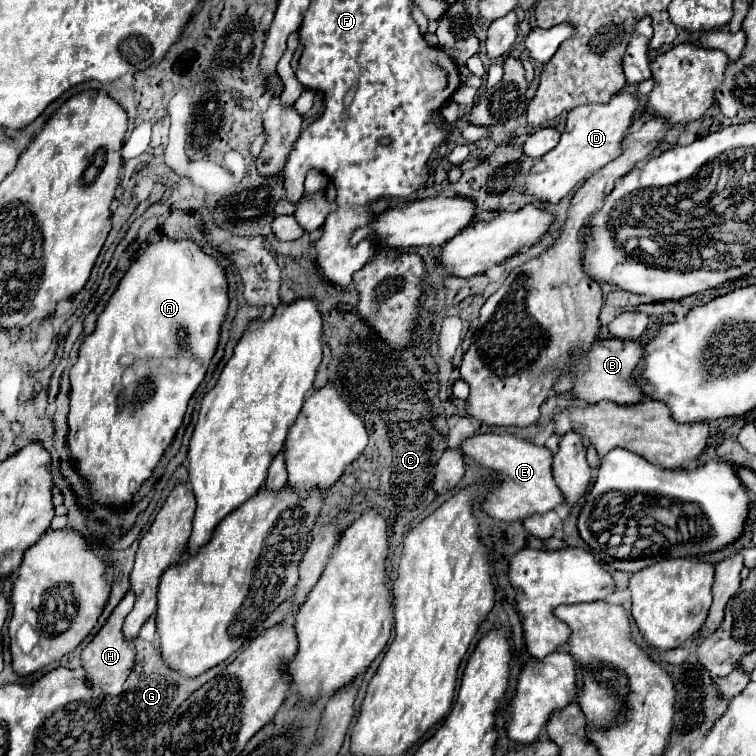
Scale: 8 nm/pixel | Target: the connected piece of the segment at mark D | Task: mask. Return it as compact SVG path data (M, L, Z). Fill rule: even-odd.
M617 92L609 104L587 104L573 108L567 116L565 132L561 134L559 144L531 168L525 184L527 192L549 202L559 202L565 198L577 184L583 184L593 172L601 170L623 152L621 142L627 136L635 110L637 98L631 92Z

